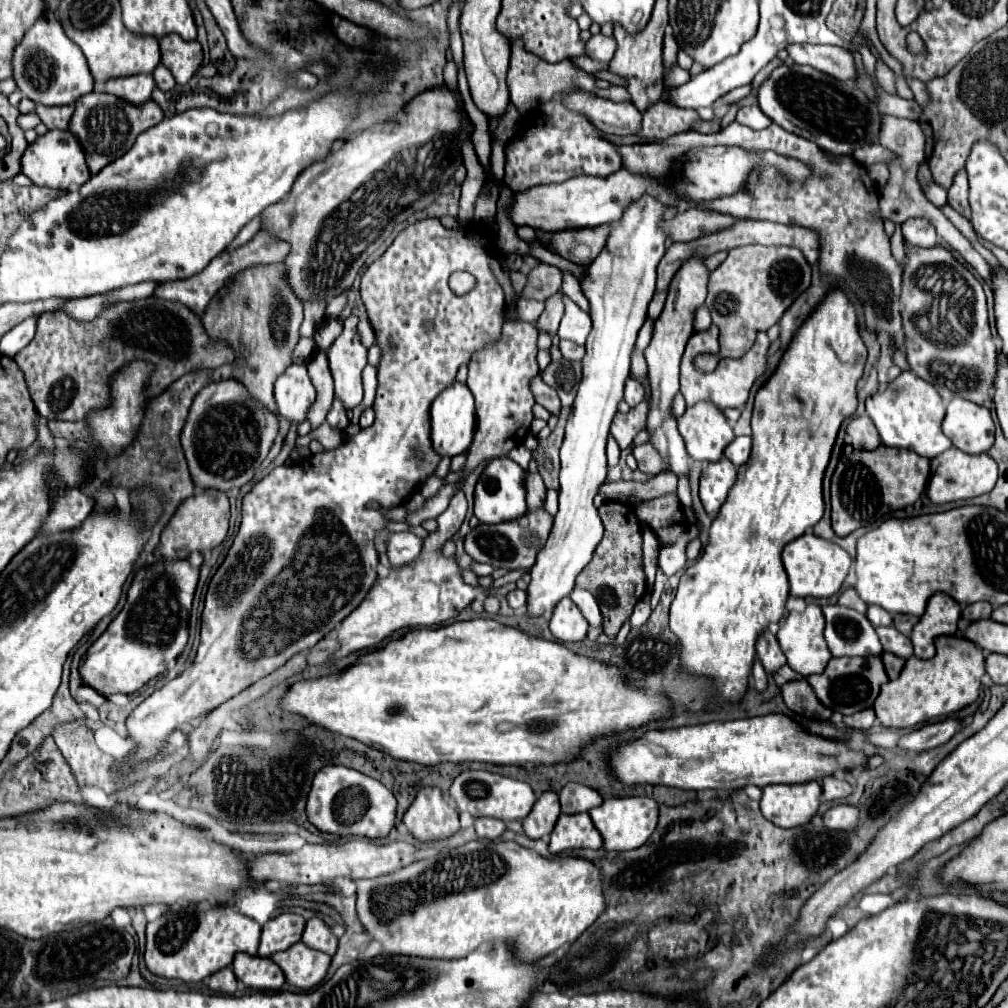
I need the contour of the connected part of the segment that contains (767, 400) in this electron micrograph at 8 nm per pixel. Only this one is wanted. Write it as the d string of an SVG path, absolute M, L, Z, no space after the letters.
M830 289L828 297L816 305L816 313L800 325L796 341L788 345L776 371L756 393L750 461L738 467L738 479L720 513L712 521L708 545L702 557L680 577L670 607L670 629L678 635L682 645L682 669L712 677L714 689L722 701L734 703L744 695L756 655L754 643L758 635L768 623L784 617L784 603L790 585L780 553L786 543L804 535L822 519L822 477L844 417L856 411L856 385L864 373L864 363L866 345L860 337L856 309L840 289Z

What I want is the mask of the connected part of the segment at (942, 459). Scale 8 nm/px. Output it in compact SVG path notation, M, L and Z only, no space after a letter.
M950 447L942 455L934 457L930 461L930 467L932 467L932 475L928 481L926 495L930 497L932 503L938 503L938 505L984 495L996 485L996 479L998 479L998 465L996 465L996 461L992 461L992 457L988 457L986 453L984 455L968 455L956 447Z

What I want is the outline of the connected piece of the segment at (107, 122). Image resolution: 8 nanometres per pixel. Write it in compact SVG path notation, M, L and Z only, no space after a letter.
M88 93L82 95L76 101L76 109L72 115L72 121L68 125L70 133L80 141L86 157L88 157L88 167L92 173L100 171L104 165L112 163L114 159L122 157L136 141L136 137L150 129L152 125L158 125L162 121L164 113L162 109L150 99L142 107L130 105L110 93Z

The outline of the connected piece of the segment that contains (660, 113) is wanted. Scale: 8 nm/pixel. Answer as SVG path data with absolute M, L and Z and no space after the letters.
M662 95L660 101L656 101L656 105L652 105L652 109L644 111L644 121L642 121L642 129L638 131L638 135L650 139L650 141L662 141L674 133L680 131L689 131L694 125L694 121L698 121L696 111L692 109L680 109L678 105L672 105L672 101L668 101L668 97Z

